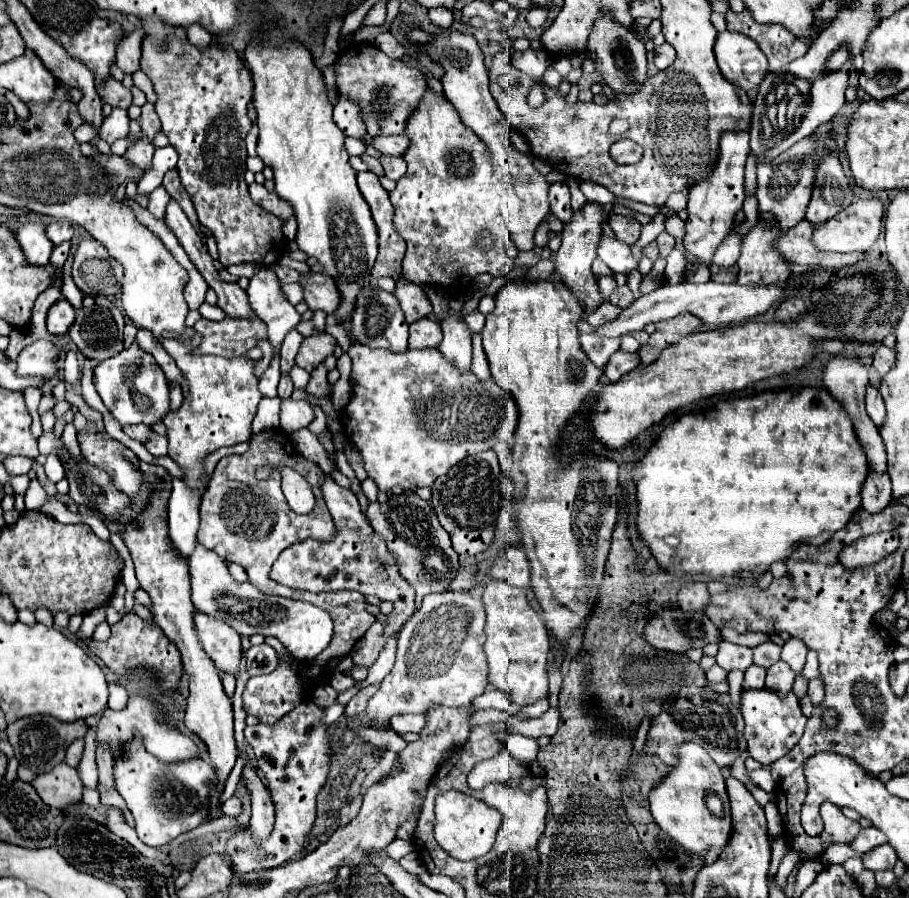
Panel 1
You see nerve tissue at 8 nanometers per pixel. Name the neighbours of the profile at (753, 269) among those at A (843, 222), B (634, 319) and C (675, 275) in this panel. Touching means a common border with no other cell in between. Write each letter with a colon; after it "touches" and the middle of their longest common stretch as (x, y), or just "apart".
A: apart
B: touches (761, 284)
C: apart

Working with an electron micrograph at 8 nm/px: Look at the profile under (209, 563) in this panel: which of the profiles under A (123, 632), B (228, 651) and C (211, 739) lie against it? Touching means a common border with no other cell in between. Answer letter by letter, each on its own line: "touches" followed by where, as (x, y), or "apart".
A: apart
B: touches (221, 620)
C: touches (189, 584)

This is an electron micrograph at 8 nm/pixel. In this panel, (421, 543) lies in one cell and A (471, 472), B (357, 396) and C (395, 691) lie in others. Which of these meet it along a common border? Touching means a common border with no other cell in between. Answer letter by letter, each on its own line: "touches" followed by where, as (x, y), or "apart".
A: touches (444, 529)
B: touches (406, 492)
C: touches (430, 593)

